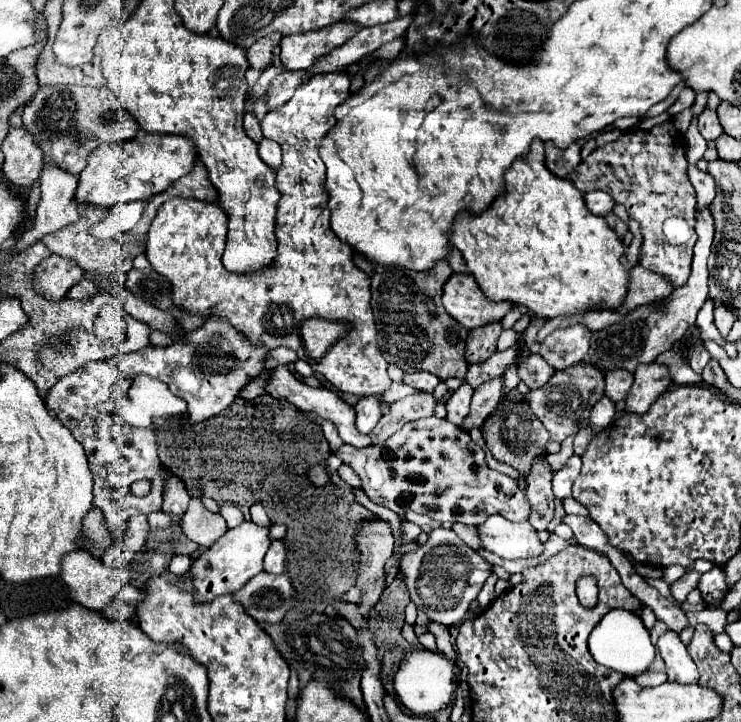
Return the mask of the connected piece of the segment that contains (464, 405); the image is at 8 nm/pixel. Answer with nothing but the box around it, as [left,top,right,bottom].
[447,383,473,427]

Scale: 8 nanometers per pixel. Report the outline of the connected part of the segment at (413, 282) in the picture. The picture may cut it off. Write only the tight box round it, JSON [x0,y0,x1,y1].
[371,261,467,381]

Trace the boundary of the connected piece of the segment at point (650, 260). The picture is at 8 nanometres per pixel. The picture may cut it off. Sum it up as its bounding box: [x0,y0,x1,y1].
[569,121,695,287]

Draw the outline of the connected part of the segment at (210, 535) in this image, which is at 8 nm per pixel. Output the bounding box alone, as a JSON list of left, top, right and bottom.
[181,497,227,547]

